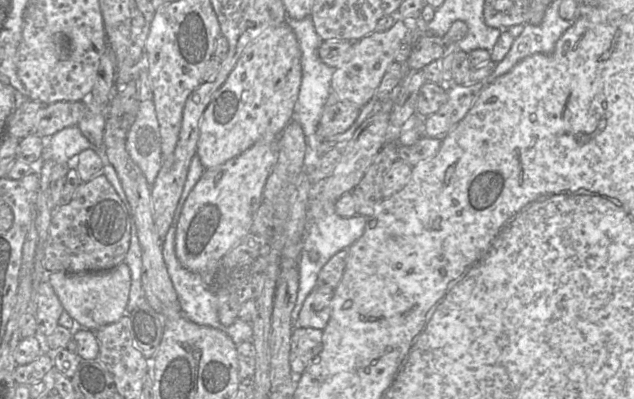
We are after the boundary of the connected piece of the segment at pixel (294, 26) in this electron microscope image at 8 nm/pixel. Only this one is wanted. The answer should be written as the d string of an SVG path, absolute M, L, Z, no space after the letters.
M310 17L304 19L286 19L286 23L293 30L301 52L301 68L302 79L299 89L297 101L294 106L293 120L298 122L302 127L305 140L307 143L307 156L305 159L305 169L312 166L312 162L319 159L324 153L332 148L340 148L348 142L353 136L356 129L380 106L382 103L375 99L370 100L366 105L360 108L359 114L351 127L345 132L335 135L329 139L319 139L317 135L317 128L322 116L325 102L331 92L331 79L334 73L334 68L324 64L319 56L318 49L323 42L315 31L315 27Z

